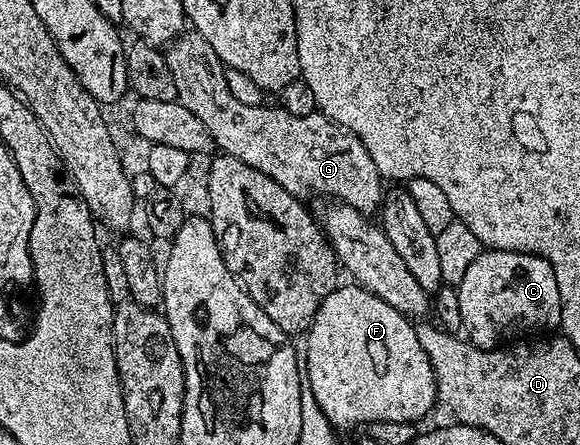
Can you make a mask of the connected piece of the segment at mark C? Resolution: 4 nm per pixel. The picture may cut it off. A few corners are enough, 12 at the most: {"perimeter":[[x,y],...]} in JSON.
{"perimeter":[[484,248],[457,292],[466,340],[561,326],[545,258]]}

